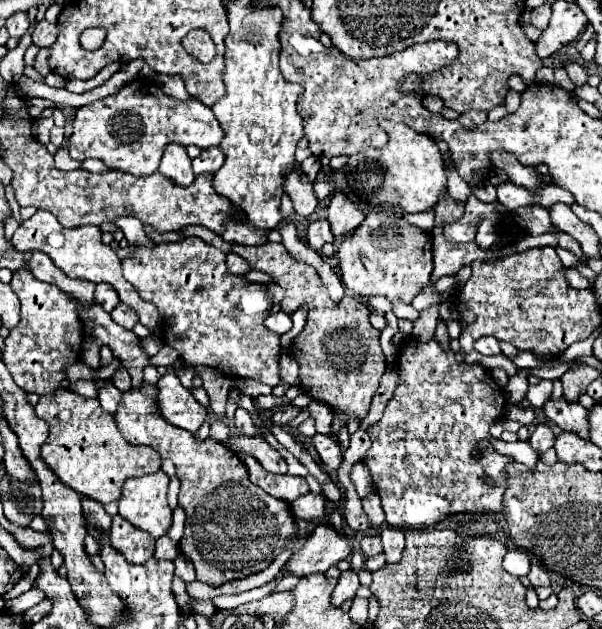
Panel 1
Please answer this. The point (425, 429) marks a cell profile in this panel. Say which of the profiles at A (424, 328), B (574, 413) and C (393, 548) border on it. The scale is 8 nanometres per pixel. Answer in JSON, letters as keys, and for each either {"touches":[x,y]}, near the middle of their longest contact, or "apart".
{"A":{"touches":[421,341]},"B":"apart","C":{"touches":[396,527]}}

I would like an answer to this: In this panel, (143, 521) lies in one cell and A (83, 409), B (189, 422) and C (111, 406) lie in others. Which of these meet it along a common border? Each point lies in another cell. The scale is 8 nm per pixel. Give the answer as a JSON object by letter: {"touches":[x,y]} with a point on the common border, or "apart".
{"A":{"touches":[135,476]},"B":"apart","C":"apart"}

